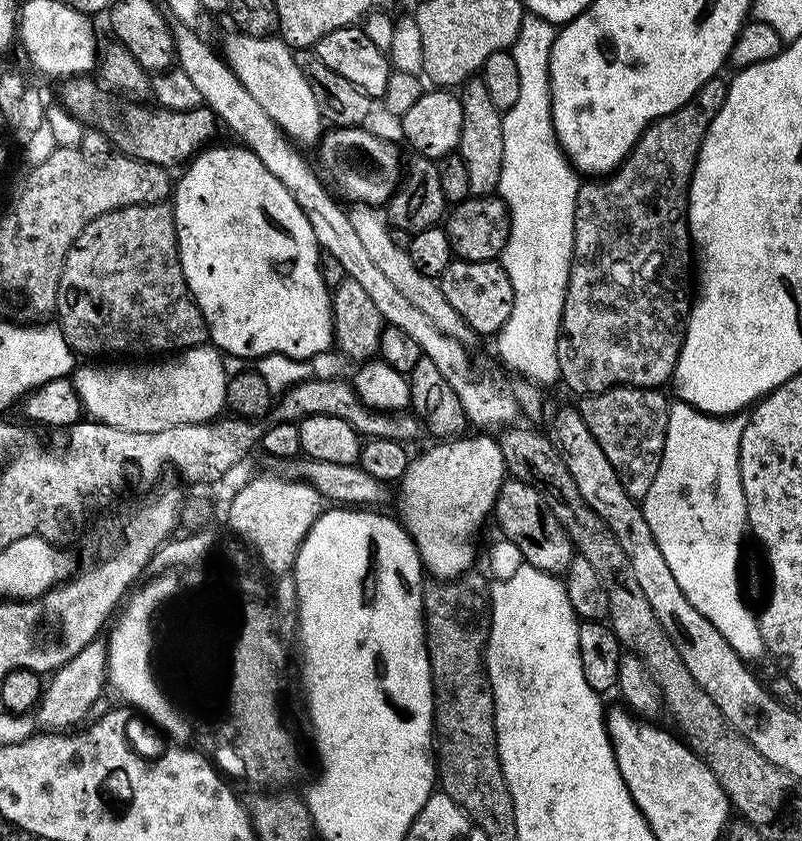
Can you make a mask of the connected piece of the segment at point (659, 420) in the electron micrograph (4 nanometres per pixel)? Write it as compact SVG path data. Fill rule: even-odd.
M618 384L613 388L607 388L605 392L599 392L593 396L579 397L578 407L582 418L586 422L586 426L590 430L590 434L594 434L594 442L598 442L598 446L602 446L602 454L606 454L606 458L610 462L610 466L614 466L614 474L618 474L618 482L622 482L622 490L626 490L626 494L630 494L630 498L637 502L643 501L646 494L650 494L650 486L654 486L654 478L658 478L658 466L664 457L664 447L666 446L666 430L668 429L668 409L670 400L663 396L660 388L633 388L631 384Z

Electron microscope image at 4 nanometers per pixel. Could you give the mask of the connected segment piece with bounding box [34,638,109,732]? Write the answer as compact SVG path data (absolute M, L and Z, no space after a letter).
M97 638L56 670L51 675L49 684L47 681L41 693L40 703L34 710L37 725L48 732L64 732L79 725L82 722L80 720L89 712L90 706L99 698L102 688L106 686L108 663L107 641Z

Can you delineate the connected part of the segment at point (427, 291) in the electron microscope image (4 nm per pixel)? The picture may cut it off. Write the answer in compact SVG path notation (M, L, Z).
M353 203L351 207L347 209L350 225L354 226L354 231L358 234L363 248L370 254L370 259L374 262L374 266L378 266L382 273L386 274L387 281L411 305L416 306L442 334L450 335L454 339L463 342L470 341L470 338L473 339L474 333L472 328L466 326L466 322L462 322L458 310L454 310L454 306L450 306L450 302L446 302L439 283L433 277L422 274L422 270L418 270L414 266L414 262L410 262L408 250L397 247L397 237L390 227L389 221L382 215L381 209L371 204L357 203Z

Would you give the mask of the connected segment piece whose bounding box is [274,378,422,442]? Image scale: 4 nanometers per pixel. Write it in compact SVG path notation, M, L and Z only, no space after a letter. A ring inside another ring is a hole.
M311 378L303 380L291 388L279 393L278 403L274 412L277 412L279 419L284 422L299 422L307 416L333 416L350 422L350 426L361 437L390 438L401 442L416 440L422 433L420 419L411 411L407 412L378 412L374 408L368 408L358 398L356 389L352 387L347 379L345 380L318 380Z

